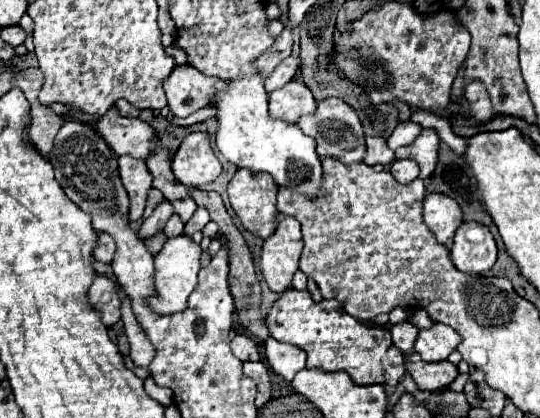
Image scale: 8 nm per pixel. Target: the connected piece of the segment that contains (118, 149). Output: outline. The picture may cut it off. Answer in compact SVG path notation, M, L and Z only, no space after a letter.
M115 107L97 121L99 123L95 129L119 157L131 155L135 159L147 159L153 153L153 139L157 137L157 133L145 121L121 117Z

